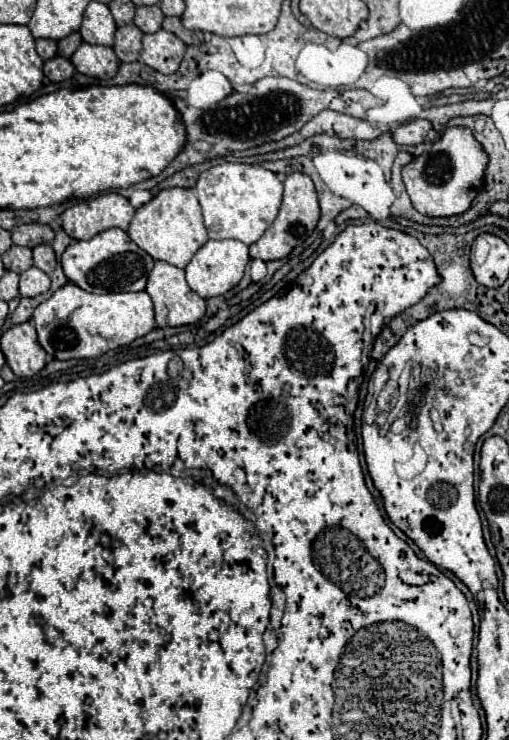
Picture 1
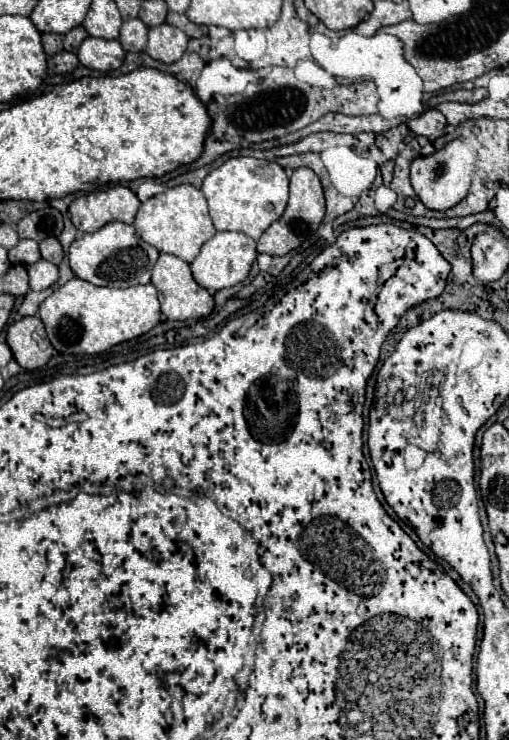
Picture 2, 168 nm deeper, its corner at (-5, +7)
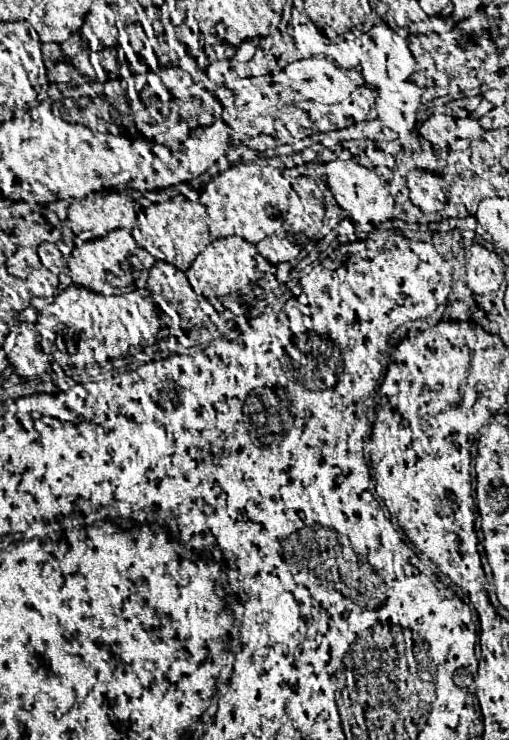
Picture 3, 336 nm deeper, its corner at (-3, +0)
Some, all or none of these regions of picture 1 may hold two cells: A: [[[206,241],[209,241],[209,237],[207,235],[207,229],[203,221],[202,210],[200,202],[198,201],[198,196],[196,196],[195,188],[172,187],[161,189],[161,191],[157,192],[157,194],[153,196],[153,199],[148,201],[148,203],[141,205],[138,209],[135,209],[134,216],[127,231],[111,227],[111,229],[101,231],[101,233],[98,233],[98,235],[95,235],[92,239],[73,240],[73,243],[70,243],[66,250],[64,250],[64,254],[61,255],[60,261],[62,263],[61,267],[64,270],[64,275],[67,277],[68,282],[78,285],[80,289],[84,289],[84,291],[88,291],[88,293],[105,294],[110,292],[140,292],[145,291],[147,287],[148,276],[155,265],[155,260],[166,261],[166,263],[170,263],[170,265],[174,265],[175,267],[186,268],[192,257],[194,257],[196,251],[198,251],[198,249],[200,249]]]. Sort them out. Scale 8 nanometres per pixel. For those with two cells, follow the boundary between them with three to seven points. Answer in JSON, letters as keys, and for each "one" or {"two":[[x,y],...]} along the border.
{"A":{"two":[[127,231],[127,234],[154,260]]}}

